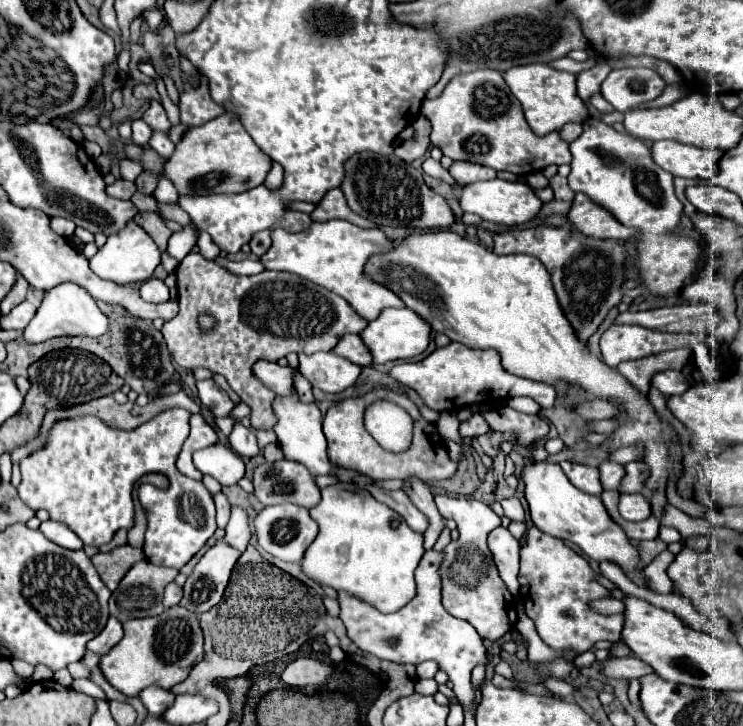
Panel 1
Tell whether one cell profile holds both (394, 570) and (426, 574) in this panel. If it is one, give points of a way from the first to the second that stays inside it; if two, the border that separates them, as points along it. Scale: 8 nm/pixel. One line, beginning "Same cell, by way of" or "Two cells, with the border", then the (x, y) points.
Two cells, with the border (338, 592), (347, 592), (349, 595), (371, 604), (382, 614), (396, 613), (416, 595), (414, 574), (426, 550)

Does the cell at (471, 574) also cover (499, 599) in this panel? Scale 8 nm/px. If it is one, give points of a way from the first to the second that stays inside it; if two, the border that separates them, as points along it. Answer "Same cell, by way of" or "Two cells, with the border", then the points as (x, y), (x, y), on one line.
Same cell, by way of (486, 583)

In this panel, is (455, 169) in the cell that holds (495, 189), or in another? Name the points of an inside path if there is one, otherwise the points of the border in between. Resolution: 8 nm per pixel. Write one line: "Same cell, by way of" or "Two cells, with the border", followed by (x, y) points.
Two cells, with the border (458, 191), (463, 189), (463, 187), (472, 185), (473, 183), (478, 183), (479, 181), (488, 181), (497, 178)

